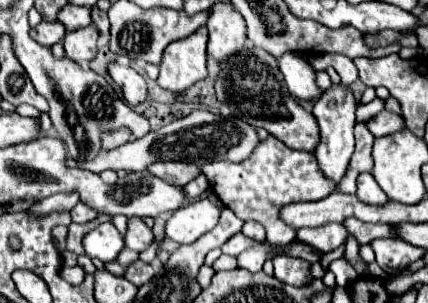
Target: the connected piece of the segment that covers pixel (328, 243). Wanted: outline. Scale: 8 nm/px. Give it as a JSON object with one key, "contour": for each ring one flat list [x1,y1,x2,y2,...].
{"contour":[[340,223,316,227,316,229,298,229,296,231,296,239,310,243,312,247,320,249,322,253,328,253,328,251,340,247,346,241,346,237,348,237,346,227,340,225]]}

